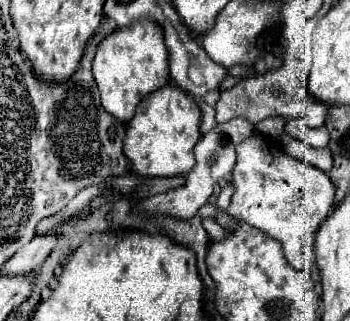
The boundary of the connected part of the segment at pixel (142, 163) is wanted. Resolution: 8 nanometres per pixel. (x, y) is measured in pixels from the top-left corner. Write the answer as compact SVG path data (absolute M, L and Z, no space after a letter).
M174 83L164 85L160 91L154 91L136 109L136 115L126 127L126 159L130 159L130 171L140 177L176 177L186 175L194 167L194 145L200 139L200 109L192 95L178 89Z

